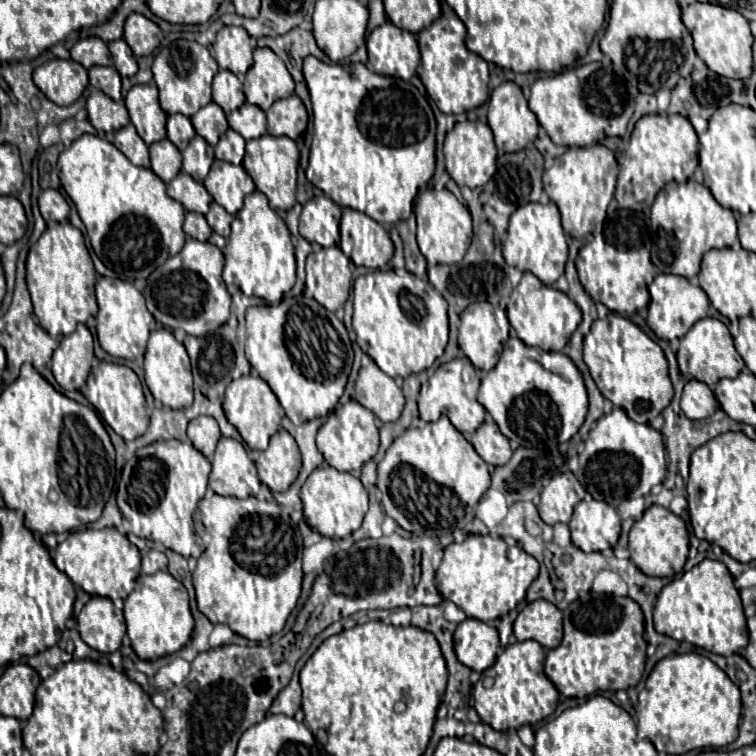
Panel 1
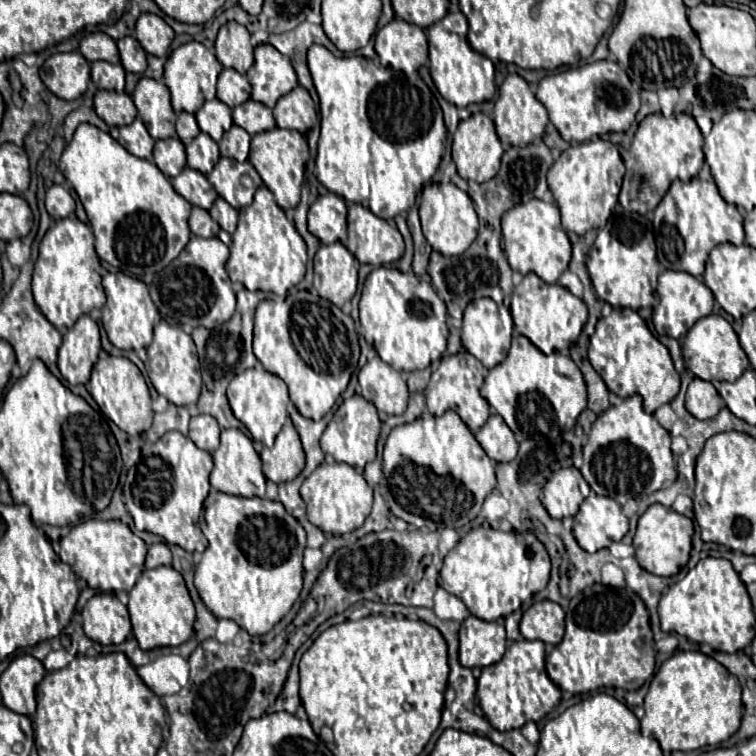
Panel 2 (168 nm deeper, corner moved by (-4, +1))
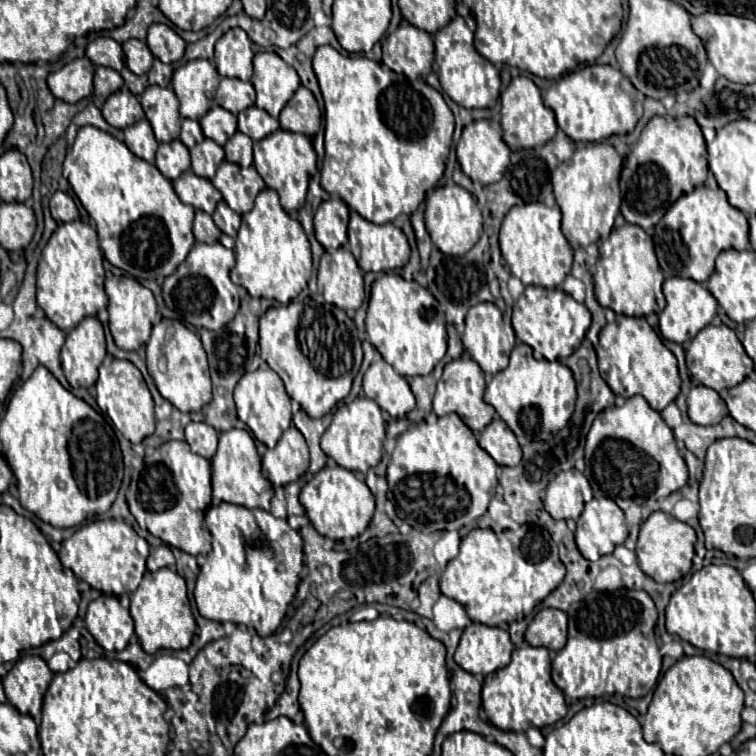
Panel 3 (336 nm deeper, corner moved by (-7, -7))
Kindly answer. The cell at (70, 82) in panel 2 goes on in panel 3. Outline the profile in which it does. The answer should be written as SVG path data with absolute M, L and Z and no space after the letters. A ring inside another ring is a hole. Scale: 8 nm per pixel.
M72 59L62 69L48 75L48 87L54 97L66 103L78 103L92 93L94 65L90 59Z

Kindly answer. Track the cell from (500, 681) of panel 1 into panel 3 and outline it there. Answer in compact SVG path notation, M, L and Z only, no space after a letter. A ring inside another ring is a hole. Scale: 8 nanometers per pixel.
M546 647L514 649L510 665L490 673L482 685L482 707L490 723L502 731L524 733L530 727L546 727L560 721L568 707L564 693L552 683L550 655Z

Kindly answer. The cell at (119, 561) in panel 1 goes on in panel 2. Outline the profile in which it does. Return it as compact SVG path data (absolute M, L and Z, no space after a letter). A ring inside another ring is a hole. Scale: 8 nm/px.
M87 519L75 525L69 535L61 539L59 557L67 563L73 573L87 581L91 589L103 593L117 593L117 591L131 591L137 577L145 567L147 545L139 539L125 523L121 521L101 521L101 519Z

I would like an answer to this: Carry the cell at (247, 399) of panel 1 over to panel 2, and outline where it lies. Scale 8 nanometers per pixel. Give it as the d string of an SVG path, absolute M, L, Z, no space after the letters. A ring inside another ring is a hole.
M258 361L253 369L245 369L243 373L233 377L233 381L229 383L229 389L227 389L227 397L229 397L235 417L249 429L251 437L255 441L263 441L267 447L271 447L277 433L281 431L283 423L289 417L287 415L289 395L287 395L287 385L283 383L283 379L265 371Z

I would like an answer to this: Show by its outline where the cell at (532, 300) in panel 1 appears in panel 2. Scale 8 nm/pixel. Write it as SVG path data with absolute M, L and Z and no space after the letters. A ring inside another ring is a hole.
M527 273L521 281L521 285L515 287L513 299L511 299L511 317L515 329L525 335L535 347L539 347L545 355L551 355L555 351L567 353L571 343L577 341L585 319L587 319L587 307L585 303L575 297L569 289L561 285L549 285L541 281L535 273Z

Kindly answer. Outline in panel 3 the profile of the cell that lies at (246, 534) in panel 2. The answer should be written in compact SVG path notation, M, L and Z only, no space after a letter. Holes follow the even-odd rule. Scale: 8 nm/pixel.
M218 503L206 511L206 525L211 535L212 551L206 557L206 563L200 567L196 579L194 599L200 615L206 619L224 623L236 623L256 629L258 635L272 635L286 617L288 607L296 599L300 571L304 565L302 537L294 531L286 519L278 519L262 509L242 509L232 503Z

